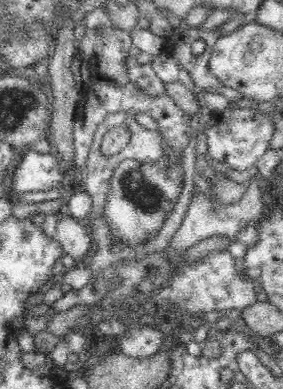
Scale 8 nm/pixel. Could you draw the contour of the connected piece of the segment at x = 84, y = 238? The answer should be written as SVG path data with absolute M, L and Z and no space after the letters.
M59 215L56 226L55 240L61 243L65 253L73 256L77 263L83 263L84 259L92 254L91 236L86 226L81 226L77 219Z

